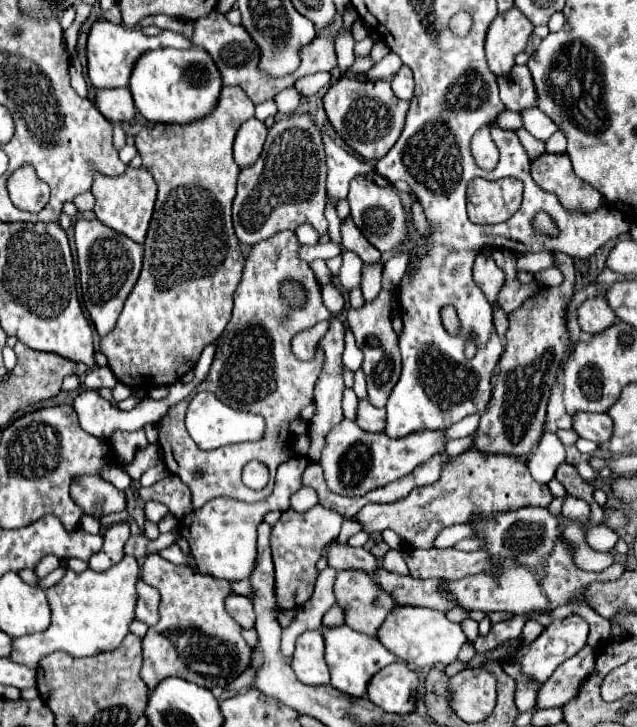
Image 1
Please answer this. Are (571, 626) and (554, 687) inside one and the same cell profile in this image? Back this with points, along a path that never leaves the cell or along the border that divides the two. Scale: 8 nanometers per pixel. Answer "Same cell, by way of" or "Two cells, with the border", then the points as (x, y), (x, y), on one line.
Two cells, with the border (539, 686), (542, 686), (552, 676), (552, 673), (558, 668), (560, 663), (573, 657), (587, 644)

